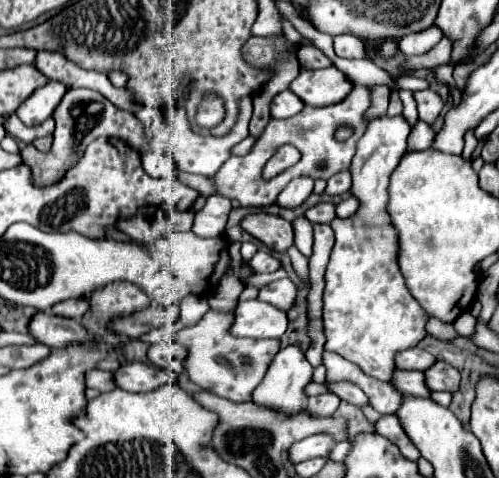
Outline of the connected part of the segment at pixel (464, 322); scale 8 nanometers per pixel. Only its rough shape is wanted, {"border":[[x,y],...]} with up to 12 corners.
{"border":[[463,313],[453,325],[463,337],[475,331],[475,317]]}

